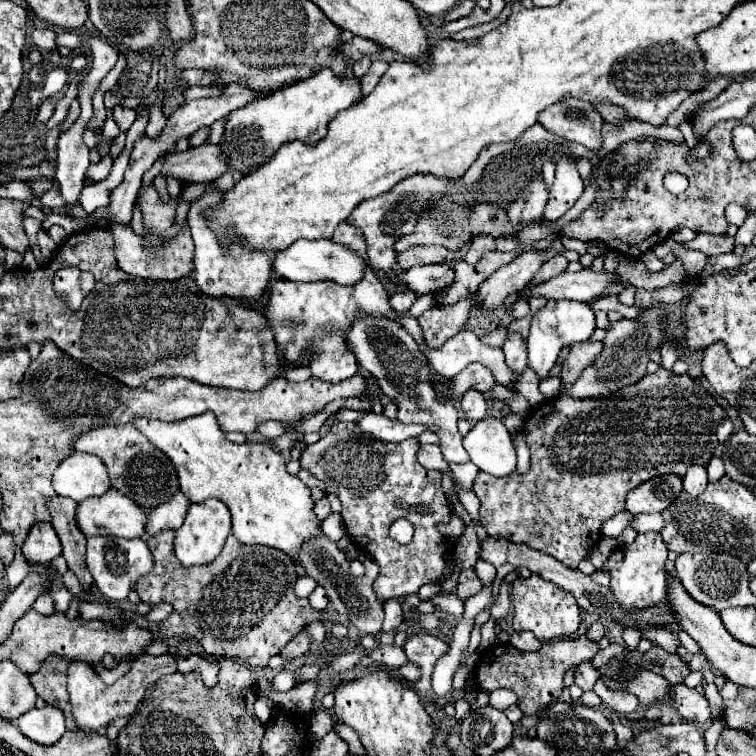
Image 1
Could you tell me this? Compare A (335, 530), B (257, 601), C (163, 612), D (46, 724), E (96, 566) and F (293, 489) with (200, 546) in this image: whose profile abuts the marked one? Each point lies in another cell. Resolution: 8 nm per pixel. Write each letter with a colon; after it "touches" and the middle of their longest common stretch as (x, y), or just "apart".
A: apart
B: touches (195, 565)
C: apart
D: apart
E: apart
F: touches (224, 503)

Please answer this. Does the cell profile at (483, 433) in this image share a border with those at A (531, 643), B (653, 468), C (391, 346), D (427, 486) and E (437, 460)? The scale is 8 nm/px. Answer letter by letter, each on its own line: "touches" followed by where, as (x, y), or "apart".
A: apart
B: touches (497, 476)
C: touches (465, 449)
D: apart
E: apart

